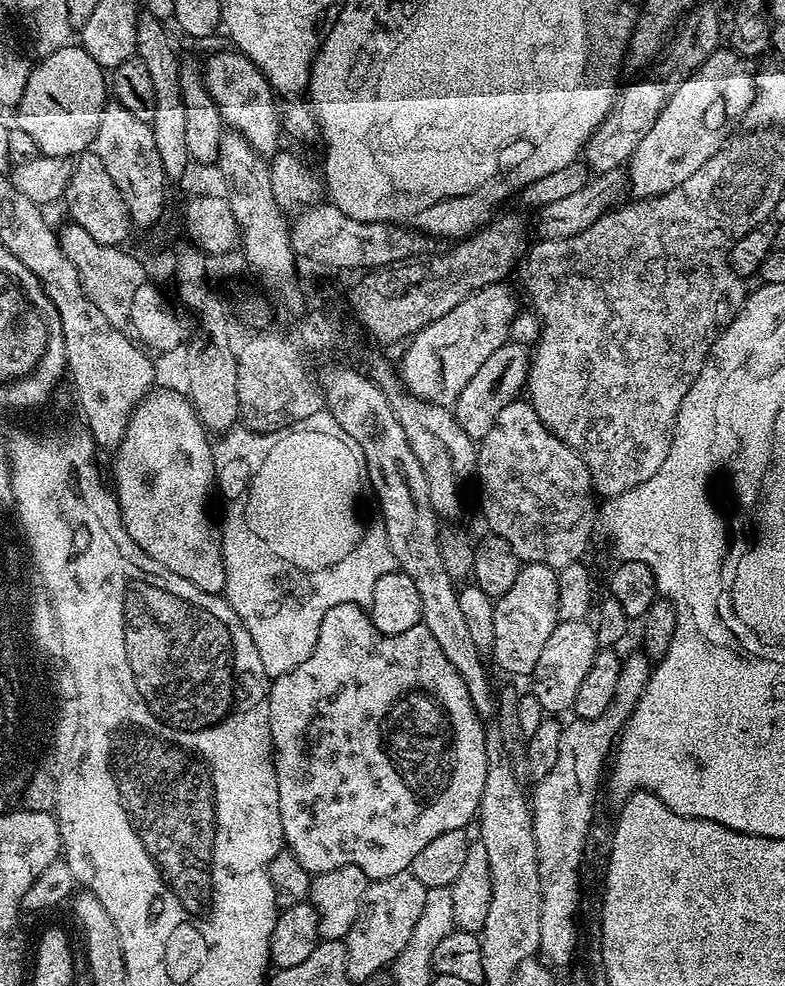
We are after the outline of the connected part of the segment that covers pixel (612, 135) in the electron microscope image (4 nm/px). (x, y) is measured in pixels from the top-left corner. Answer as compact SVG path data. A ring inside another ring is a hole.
M636 80L628 89L619 93L620 105L613 107L608 115L603 117L600 125L597 126L594 135L588 139L588 143L582 149L583 159L586 161L589 169L597 174L612 174L617 170L615 168L623 169L628 161L632 159L634 150L638 150L638 142L642 142L642 138L646 138L646 134L654 126L656 119L660 117L660 112L664 109L665 102L668 101L669 93L664 92L664 84L660 80Z

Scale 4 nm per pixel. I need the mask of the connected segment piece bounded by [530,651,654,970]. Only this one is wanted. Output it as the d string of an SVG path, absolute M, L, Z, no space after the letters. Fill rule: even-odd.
M643 651L640 652L623 657L612 704L600 717L593 720L576 718L572 720L573 724L565 723L561 727L558 762L554 762L554 770L550 770L546 778L538 781L535 785L536 793L531 793L530 796L542 894L538 929L539 955L556 970L566 967L576 952L576 915L580 912L580 859L584 856L584 839L592 824L592 807L596 804L600 775L604 772L604 763L607 760L609 763L618 733L627 724L654 671L653 661Z

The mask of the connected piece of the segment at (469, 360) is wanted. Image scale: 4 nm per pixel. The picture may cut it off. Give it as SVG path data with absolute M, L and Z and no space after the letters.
M492 284L465 295L464 300L458 302L458 306L454 306L454 310L450 310L436 322L427 324L423 331L409 339L406 344L408 349L405 350L400 364L398 363L399 378L403 387L427 403L455 405L463 388L474 378L474 374L477 374L478 368L486 358L510 340L508 327L516 316L516 310L518 316L518 300L516 304L516 296L509 284Z

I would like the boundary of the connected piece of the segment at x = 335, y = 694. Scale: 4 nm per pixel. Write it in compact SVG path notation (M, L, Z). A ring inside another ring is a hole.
M339 604L334 606L324 616L324 621L318 634L318 642L310 658L302 662L294 670L275 677L268 689L268 709L270 710L270 734L272 735L272 751L276 761L276 781L278 782L278 810L282 818L284 843L287 851L302 862L309 874L338 870L342 866L358 866L362 874L369 880L390 878L399 872L411 869L414 858L419 852L430 846L438 834L446 834L450 830L467 829L468 823L473 823L474 817L480 810L480 799L486 784L487 762L490 759L488 745L490 740L486 735L485 721L474 710L470 702L470 694L464 696L459 693L461 678L446 662L446 654L434 642L434 634L426 630L423 622L414 625L406 634L397 636L383 636L374 626L371 615L363 607L356 604ZM408 688L428 688L432 696L440 696L440 712L384 712L400 692L408 692Z

